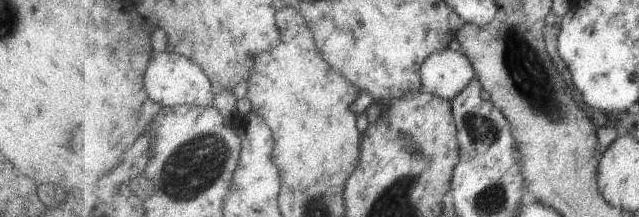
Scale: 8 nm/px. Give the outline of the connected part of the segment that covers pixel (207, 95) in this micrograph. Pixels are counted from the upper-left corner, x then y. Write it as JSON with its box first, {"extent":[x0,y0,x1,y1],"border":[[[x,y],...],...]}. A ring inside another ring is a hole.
{"extent":[145,49,216,108],"border":[[[165,49],[163,52],[154,53],[148,70],[146,70],[145,87],[156,108],[162,104],[166,107],[190,104],[200,108],[212,107],[214,93],[216,92],[207,72],[192,59],[180,54],[174,54]],[[158,54],[158,56],[154,56]]]}

